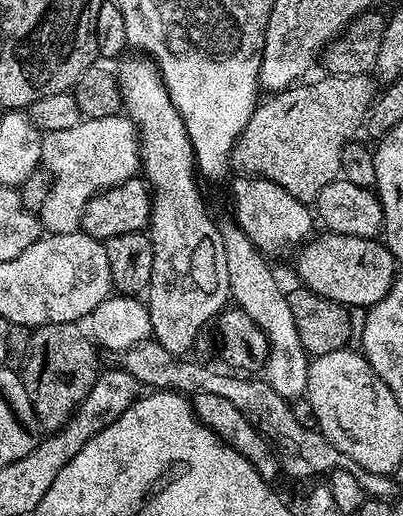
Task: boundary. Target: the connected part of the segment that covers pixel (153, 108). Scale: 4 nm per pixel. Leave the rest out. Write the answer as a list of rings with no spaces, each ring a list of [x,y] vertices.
[[[142,55],[133,56],[127,56],[117,62],[119,65],[118,69],[116,68],[116,78],[125,116],[130,118],[138,130],[140,173],[150,187],[148,236],[152,243],[152,275],[148,286],[148,294],[150,293],[148,308],[154,328],[152,337],[153,340],[159,341],[164,351],[175,355],[186,355],[194,345],[198,329],[204,328],[209,321],[211,324],[218,314],[227,308],[231,300],[224,239],[218,230],[219,222],[210,218],[202,203],[202,193],[198,190],[200,177],[196,172],[194,148],[186,134],[184,119],[180,119],[154,62]]]

